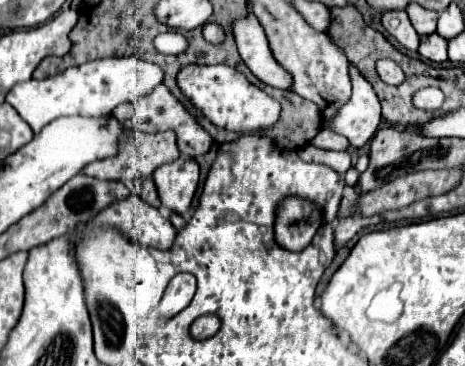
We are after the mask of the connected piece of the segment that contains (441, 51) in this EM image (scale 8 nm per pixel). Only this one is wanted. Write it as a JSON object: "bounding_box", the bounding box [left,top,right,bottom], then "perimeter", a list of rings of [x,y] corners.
{"bounding_box":[418,34,448,64],"perimeter":[[[432,34],[432,36],[424,36],[420,40],[420,48],[418,52],[426,58],[426,60],[432,60],[436,64],[442,64],[448,60],[448,40],[438,36],[438,34]]]}

